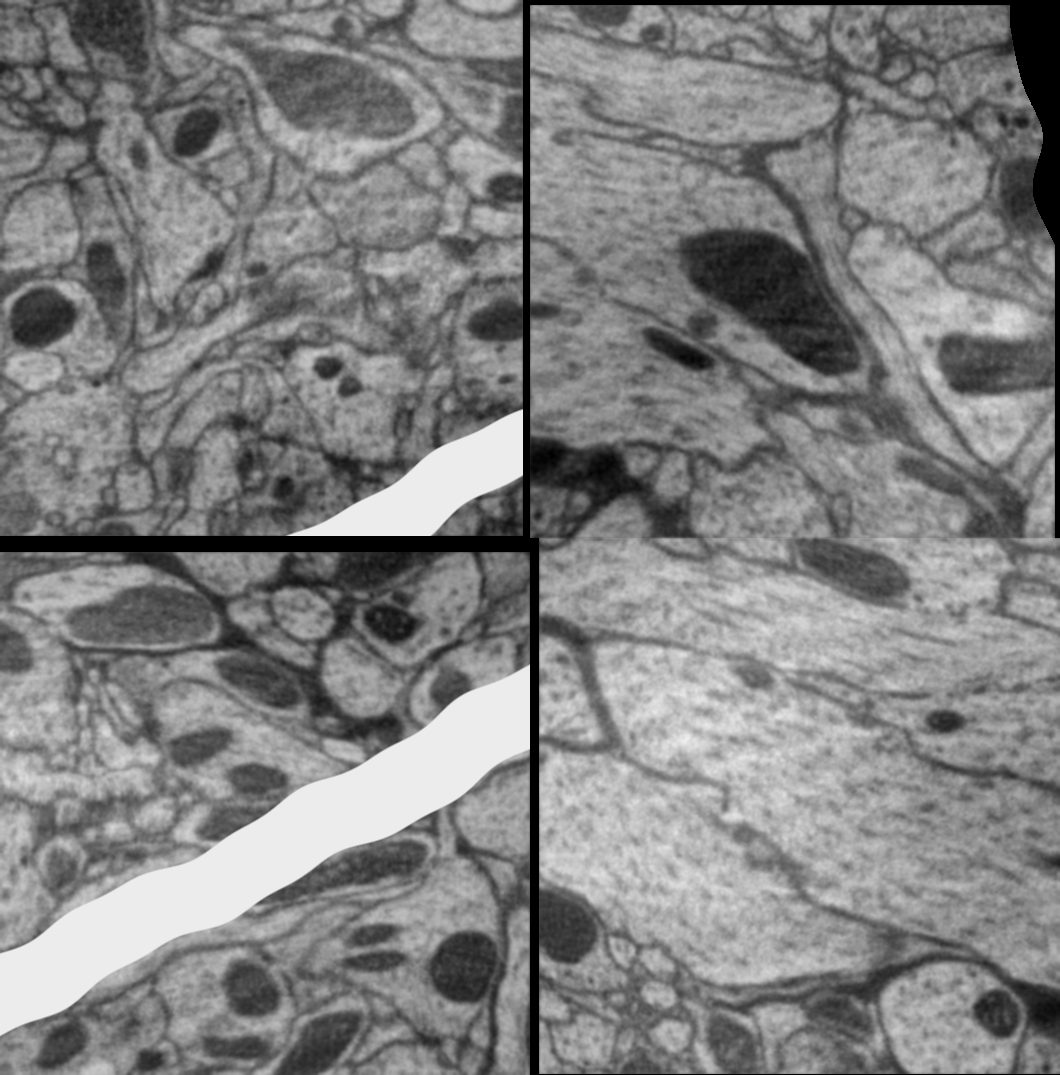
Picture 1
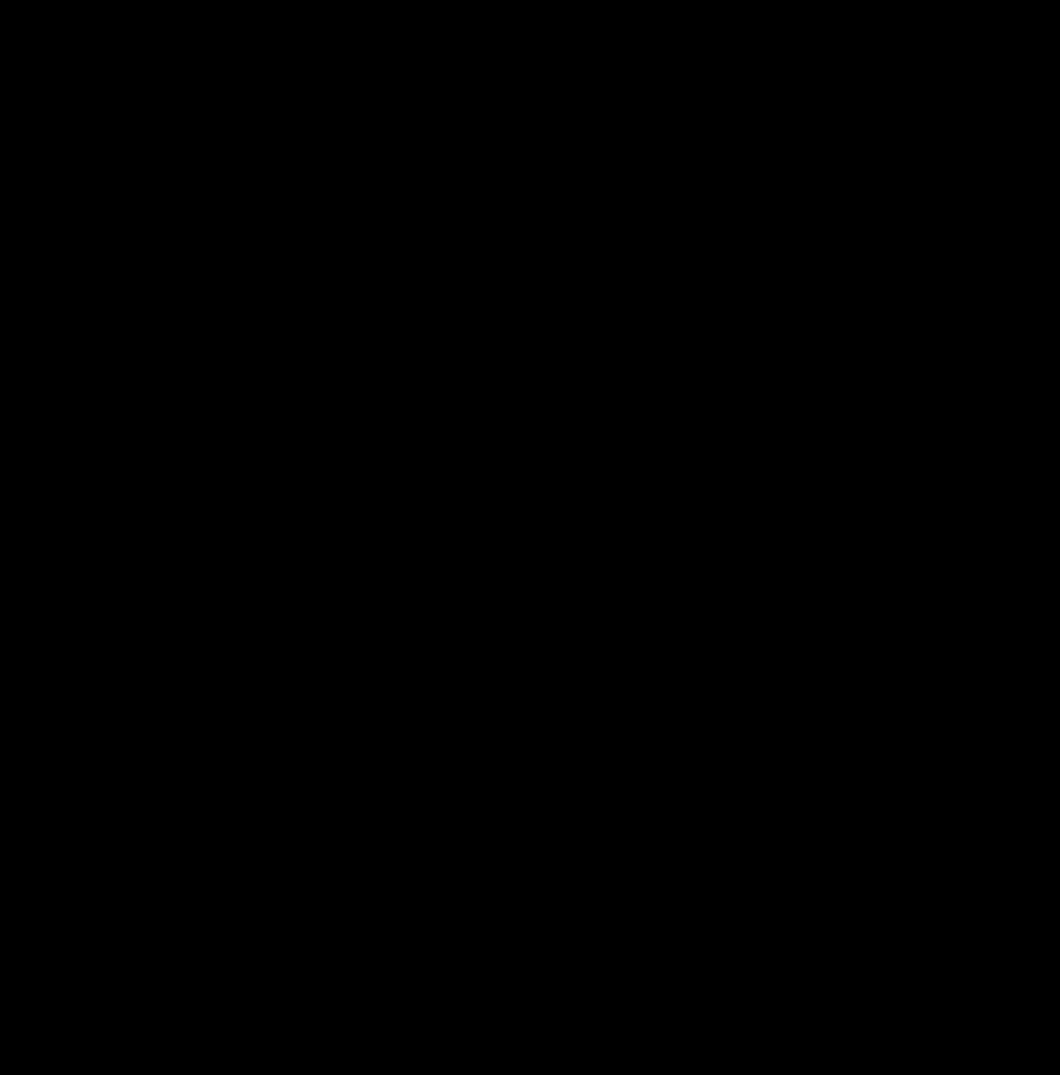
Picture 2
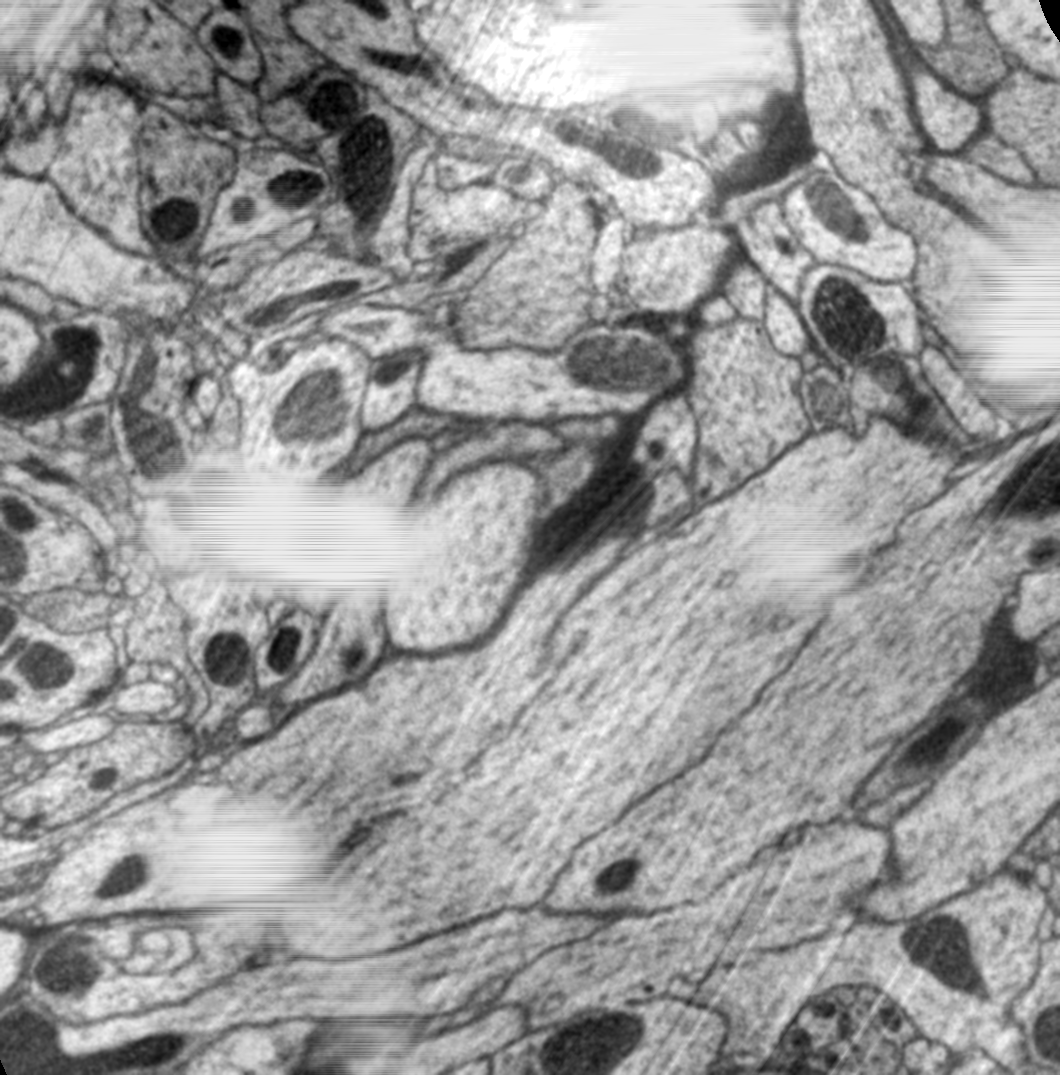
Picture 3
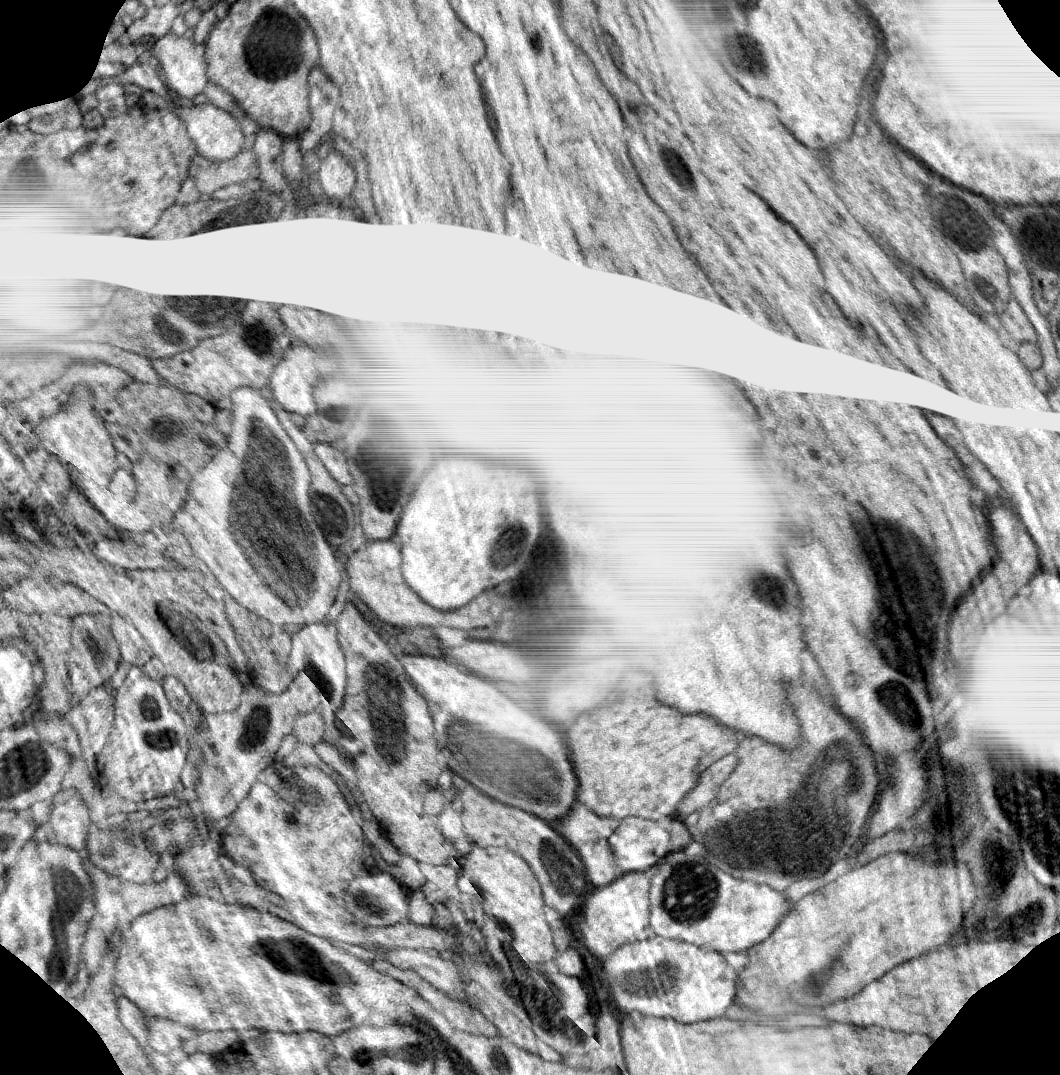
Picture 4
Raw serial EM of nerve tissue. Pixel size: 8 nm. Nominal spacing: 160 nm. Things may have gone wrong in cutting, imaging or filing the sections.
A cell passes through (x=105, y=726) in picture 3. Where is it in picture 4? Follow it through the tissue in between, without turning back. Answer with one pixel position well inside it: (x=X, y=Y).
(x=183, y=62)

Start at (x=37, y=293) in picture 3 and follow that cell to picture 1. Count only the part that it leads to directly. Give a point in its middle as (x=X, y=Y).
(x=74, y=435)

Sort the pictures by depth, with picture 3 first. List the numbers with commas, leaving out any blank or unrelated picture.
3, 4, 1

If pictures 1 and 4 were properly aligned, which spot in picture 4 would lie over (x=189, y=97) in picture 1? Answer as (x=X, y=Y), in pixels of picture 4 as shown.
(x=182, y=398)

